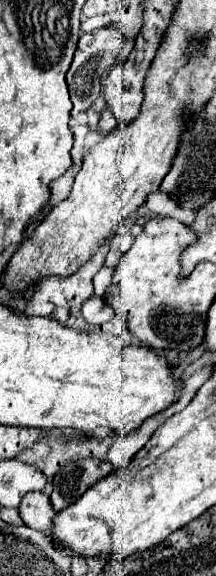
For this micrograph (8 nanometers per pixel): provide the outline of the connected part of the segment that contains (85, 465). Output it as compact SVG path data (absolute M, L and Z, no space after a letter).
M77 459L73 463L67 463L51 481L53 509L65 509L73 501L77 501L91 485L95 485L109 473L113 473L113 465L99 459Z

